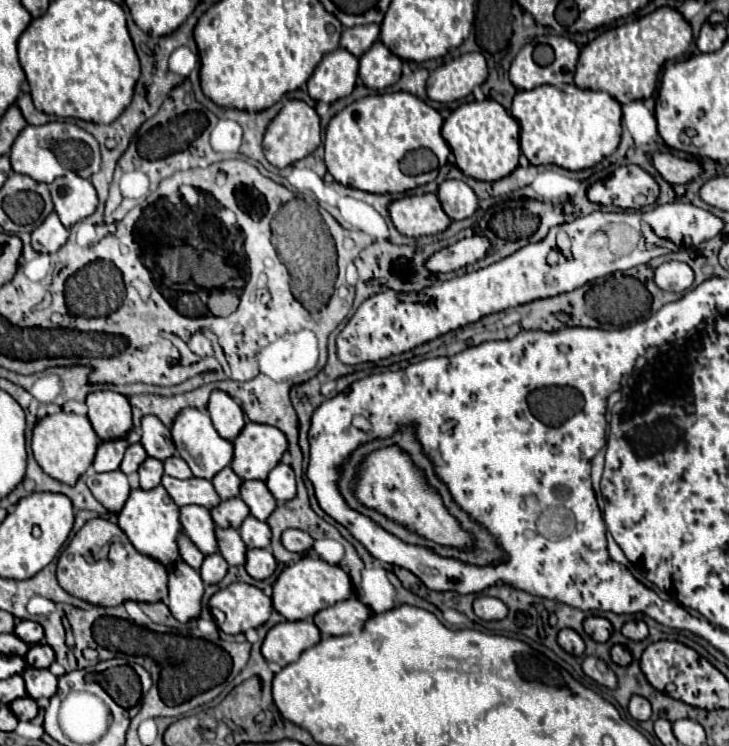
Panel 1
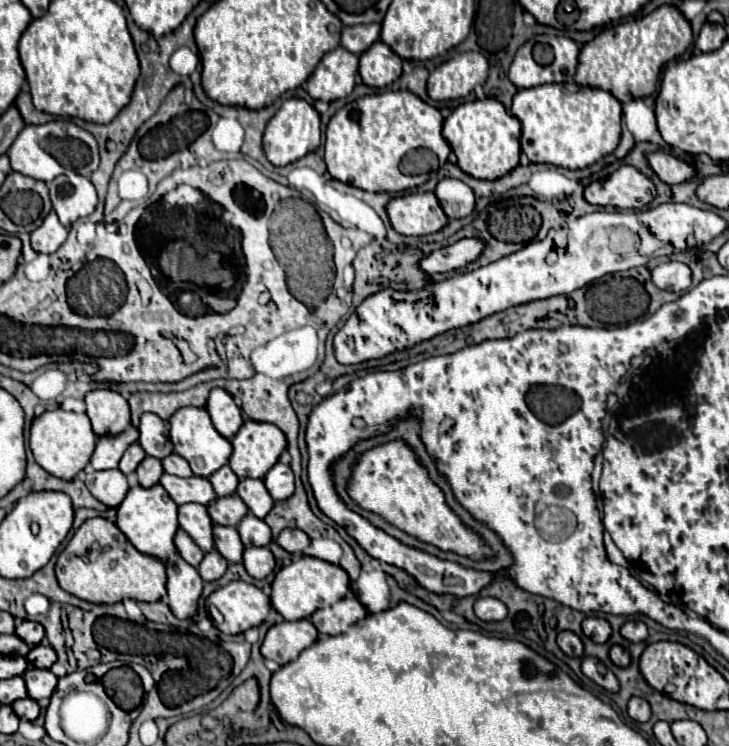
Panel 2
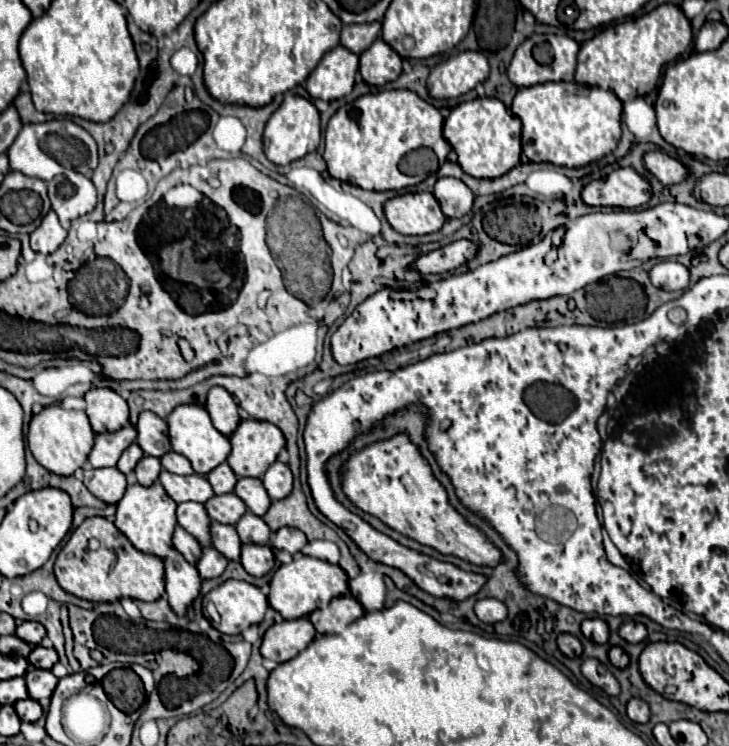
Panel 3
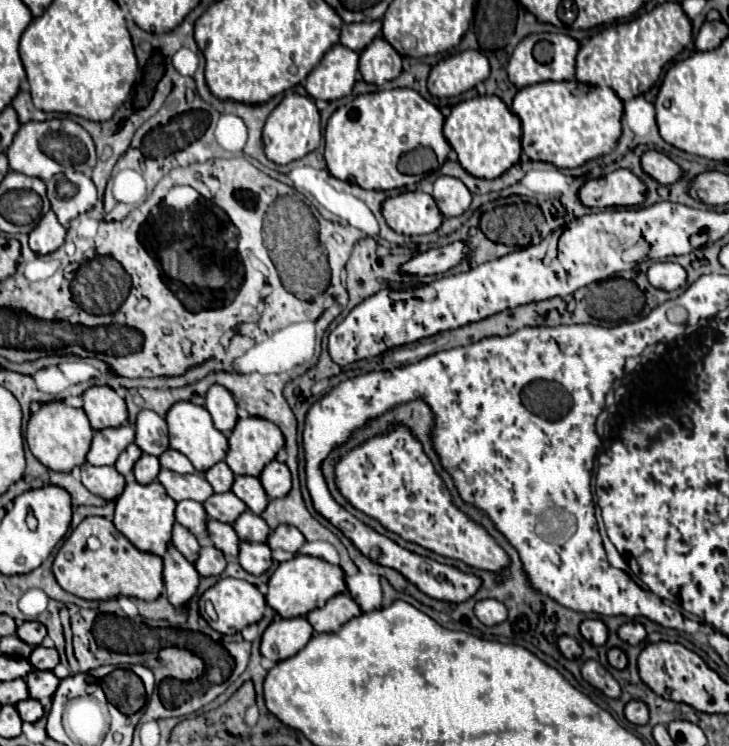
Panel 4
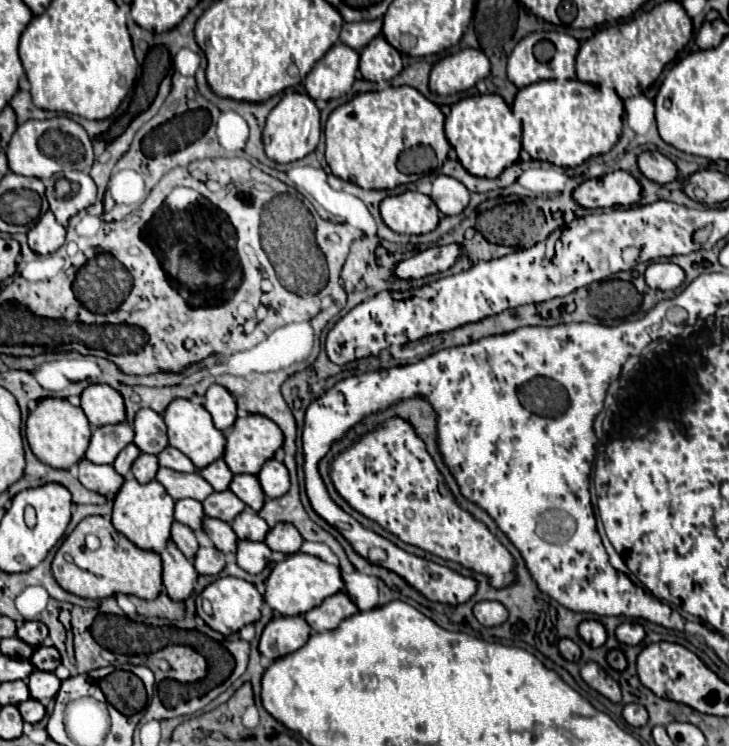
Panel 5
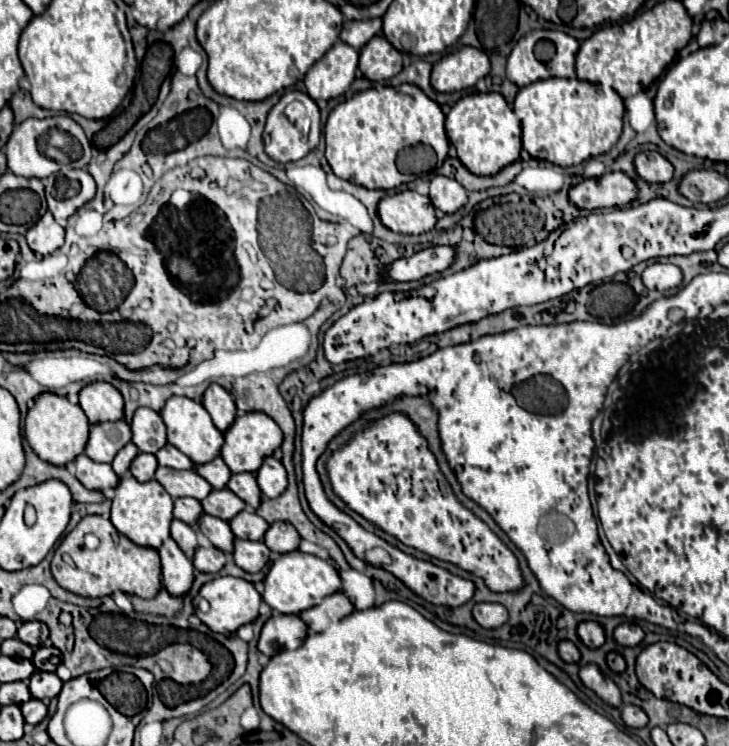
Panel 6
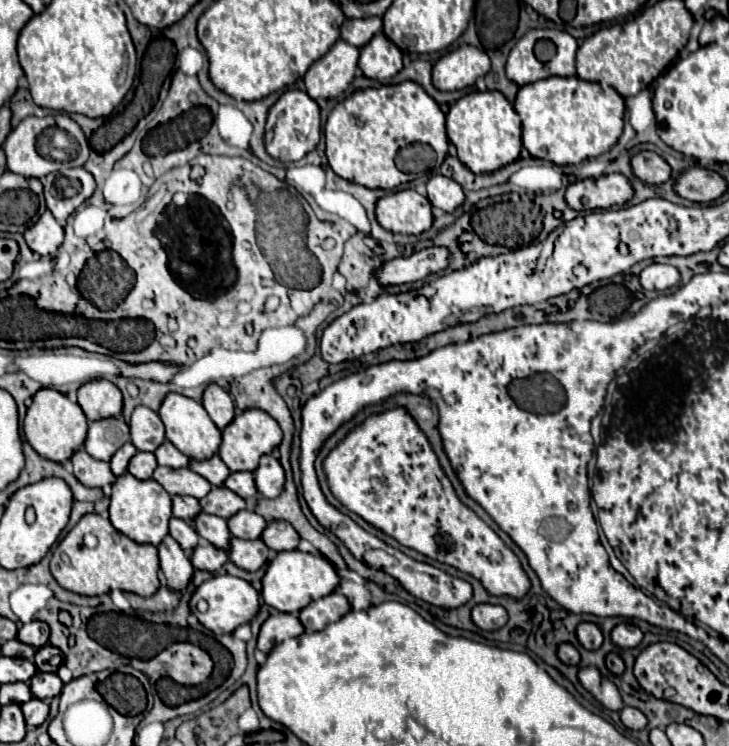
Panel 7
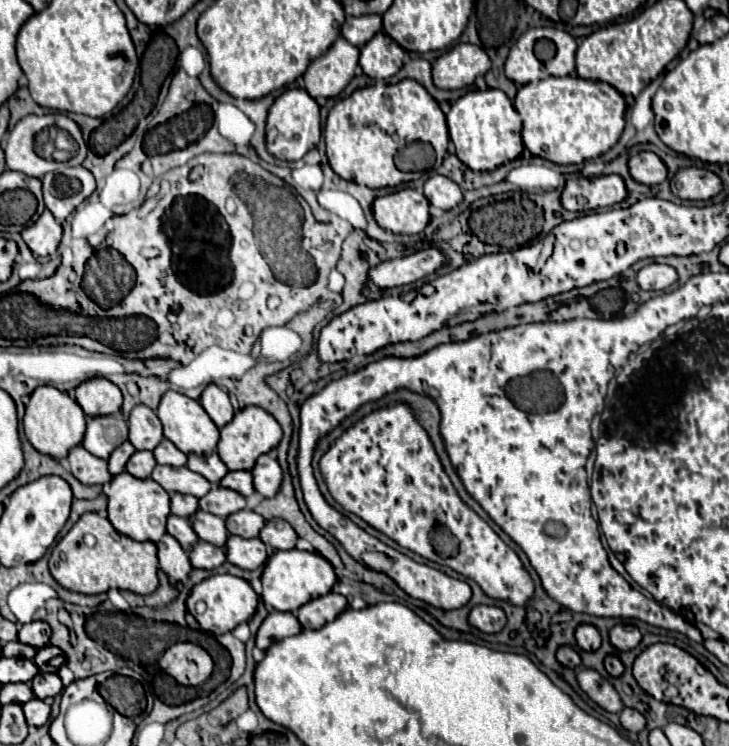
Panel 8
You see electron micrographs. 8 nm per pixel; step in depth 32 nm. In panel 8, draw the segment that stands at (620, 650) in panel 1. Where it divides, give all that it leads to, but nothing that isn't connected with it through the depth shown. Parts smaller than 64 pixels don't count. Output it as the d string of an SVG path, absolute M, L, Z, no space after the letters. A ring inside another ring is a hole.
M614 654L606 656L606 660L604 660L604 668L606 668L606 672L608 672L610 676L614 676L614 678L618 678L618 676L624 672L622 662L620 662L618 656L614 656Z

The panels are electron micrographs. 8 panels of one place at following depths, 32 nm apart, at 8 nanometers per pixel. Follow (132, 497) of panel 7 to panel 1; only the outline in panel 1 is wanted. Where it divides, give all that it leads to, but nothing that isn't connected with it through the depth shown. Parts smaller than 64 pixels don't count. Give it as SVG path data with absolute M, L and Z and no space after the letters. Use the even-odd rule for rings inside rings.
M156 486L152 490L132 490L122 510L118 512L118 526L124 530L132 546L144 556L150 556L164 566L168 566L168 560L172 560L172 556L178 556L176 536L182 530L178 520L178 506L162 486Z

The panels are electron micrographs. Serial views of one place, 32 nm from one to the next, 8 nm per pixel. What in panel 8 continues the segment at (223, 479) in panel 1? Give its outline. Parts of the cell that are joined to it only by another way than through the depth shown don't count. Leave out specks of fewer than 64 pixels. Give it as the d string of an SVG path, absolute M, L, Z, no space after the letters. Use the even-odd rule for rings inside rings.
M216 452L212 454L188 454L188 464L186 464L192 472L202 474L206 480L210 480L212 484L220 482L220 476L224 476L224 472L228 472L228 468L224 468L224 462L218 458Z

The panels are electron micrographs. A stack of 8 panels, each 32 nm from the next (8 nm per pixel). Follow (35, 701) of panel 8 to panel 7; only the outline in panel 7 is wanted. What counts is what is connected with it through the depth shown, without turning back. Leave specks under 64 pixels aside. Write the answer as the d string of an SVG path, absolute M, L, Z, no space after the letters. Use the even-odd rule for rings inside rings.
M32 698L28 702L22 704L22 712L24 712L24 718L26 718L26 724L30 726L40 726L46 718L48 718L48 712L50 712L50 706L38 698Z

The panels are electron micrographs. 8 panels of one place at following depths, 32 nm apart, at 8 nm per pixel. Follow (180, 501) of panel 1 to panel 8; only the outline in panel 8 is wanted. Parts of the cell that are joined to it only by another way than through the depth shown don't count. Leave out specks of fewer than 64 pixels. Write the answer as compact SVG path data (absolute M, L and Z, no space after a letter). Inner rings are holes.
M156 464L154 472L152 472L152 478L166 492L182 492L182 494L192 494L196 498L202 498L212 488L212 484L204 476L188 470L186 466L174 468L174 466Z

